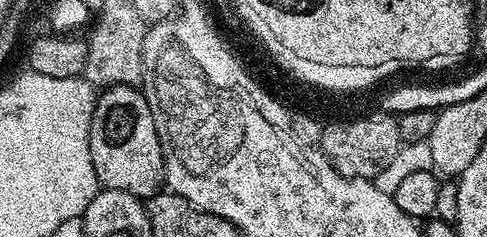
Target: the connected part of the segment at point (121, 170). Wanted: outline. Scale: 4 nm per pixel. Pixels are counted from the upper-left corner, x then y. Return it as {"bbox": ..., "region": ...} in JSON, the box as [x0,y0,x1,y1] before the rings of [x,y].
{"bbox":[90,87,164,201],"region":[[[105,87],[97,94],[90,125],[90,161],[101,188],[122,189],[145,201],[161,190],[164,158],[154,129],[154,117],[143,90],[136,87]]]}

